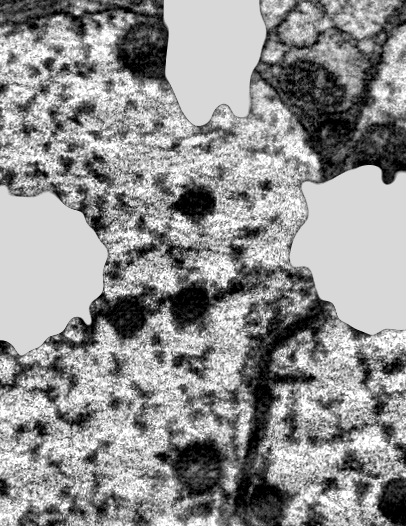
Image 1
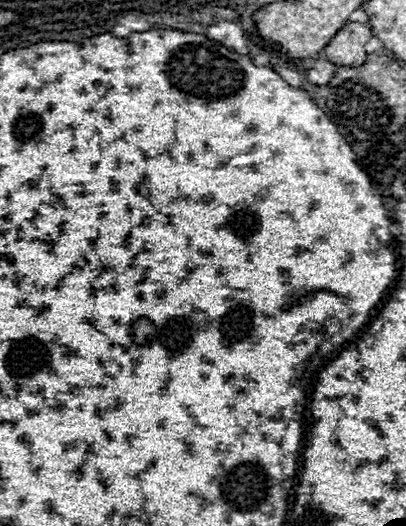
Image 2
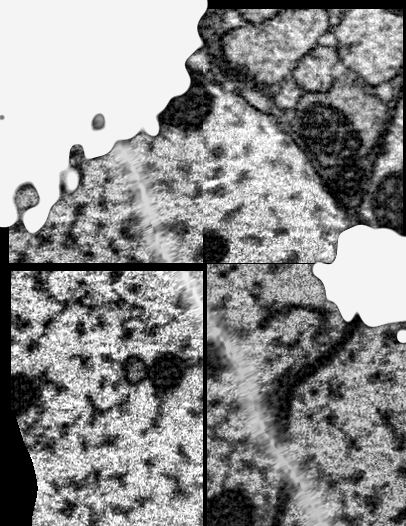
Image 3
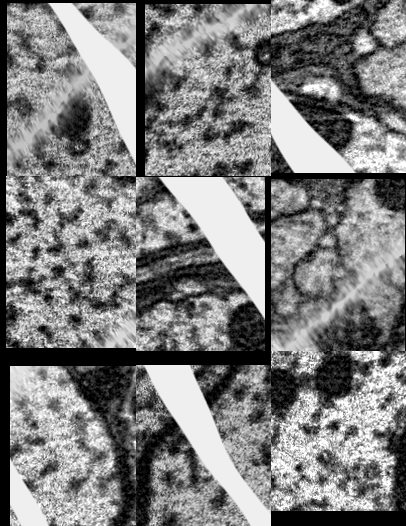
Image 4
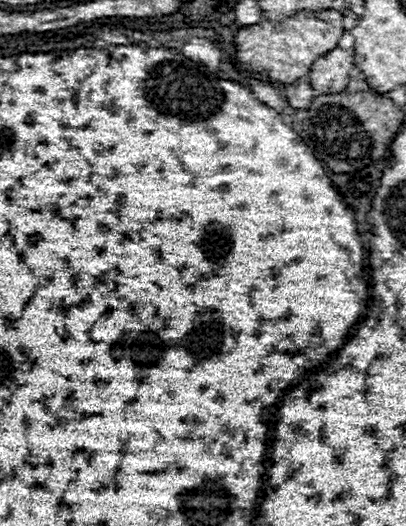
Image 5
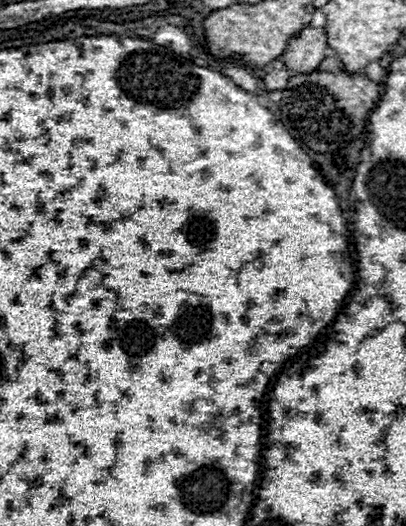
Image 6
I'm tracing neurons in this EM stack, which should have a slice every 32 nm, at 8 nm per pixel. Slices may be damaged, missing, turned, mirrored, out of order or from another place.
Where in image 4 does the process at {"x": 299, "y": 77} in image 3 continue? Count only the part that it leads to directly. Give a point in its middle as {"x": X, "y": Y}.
{"x": 314, "y": 277}

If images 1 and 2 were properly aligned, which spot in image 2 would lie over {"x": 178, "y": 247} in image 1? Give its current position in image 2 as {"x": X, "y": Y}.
{"x": 225, "y": 267}

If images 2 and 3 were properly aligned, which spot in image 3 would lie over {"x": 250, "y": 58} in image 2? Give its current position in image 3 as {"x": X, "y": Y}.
{"x": 217, "y": 82}

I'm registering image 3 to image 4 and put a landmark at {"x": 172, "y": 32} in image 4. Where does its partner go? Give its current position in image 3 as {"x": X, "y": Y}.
{"x": 66, "y": 326}

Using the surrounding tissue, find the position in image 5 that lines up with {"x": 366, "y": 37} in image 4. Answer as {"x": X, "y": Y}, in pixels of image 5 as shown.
{"x": 250, "y": 7}

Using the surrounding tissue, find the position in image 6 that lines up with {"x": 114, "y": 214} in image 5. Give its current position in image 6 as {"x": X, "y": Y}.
{"x": 96, "y": 205}

